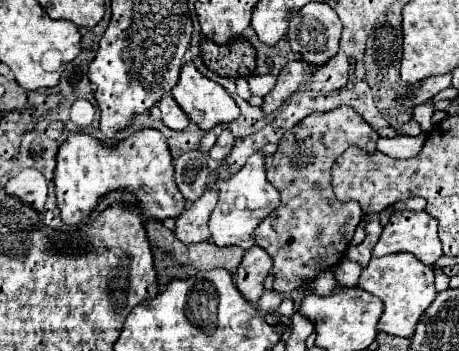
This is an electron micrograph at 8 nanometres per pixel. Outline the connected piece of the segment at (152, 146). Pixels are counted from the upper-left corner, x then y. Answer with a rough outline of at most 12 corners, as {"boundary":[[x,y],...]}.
{"boundary":[[161,131],[117,147],[69,133],[53,183],[61,221],[103,195],[135,195],[145,219],[177,219],[185,197]]}

